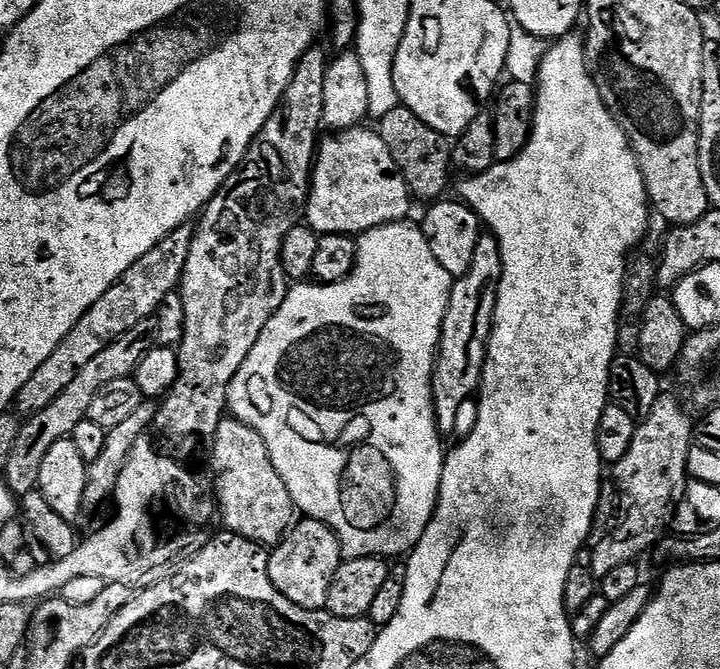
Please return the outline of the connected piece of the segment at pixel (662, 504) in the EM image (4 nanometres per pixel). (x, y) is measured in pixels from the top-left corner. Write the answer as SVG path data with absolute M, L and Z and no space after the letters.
M668 394L660 395L658 402L654 402L654 410L650 410L646 419L637 423L634 442L630 445L630 450L626 450L625 456L614 465L616 488L620 491L620 513L616 516L616 525L596 545L595 543L591 545L593 548L590 563L592 573L596 578L610 574L610 570L615 570L618 566L626 566L639 561L641 559L639 556L648 547L649 551L657 543L661 535L660 527L663 524L665 527L666 517L689 479L686 458L694 443L694 420L684 413L685 405L679 399L677 400Z

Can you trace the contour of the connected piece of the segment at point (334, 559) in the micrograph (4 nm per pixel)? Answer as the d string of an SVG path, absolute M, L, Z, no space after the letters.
M300 518L293 523L284 539L271 549L268 558L270 582L290 602L315 612L327 609L330 582L342 563L340 540L322 522Z

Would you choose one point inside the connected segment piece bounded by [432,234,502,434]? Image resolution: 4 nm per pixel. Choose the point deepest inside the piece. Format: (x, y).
(466, 329)

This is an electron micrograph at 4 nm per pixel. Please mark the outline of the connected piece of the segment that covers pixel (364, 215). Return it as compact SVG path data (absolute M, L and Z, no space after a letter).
M357 126L325 135L319 141L312 166L312 183L308 189L306 223L309 228L321 234L363 234L383 224L407 221L412 204L414 205L414 197L409 192L394 158L390 158L390 150L386 150L386 142L382 142L379 131L372 129L371 132L368 126Z

